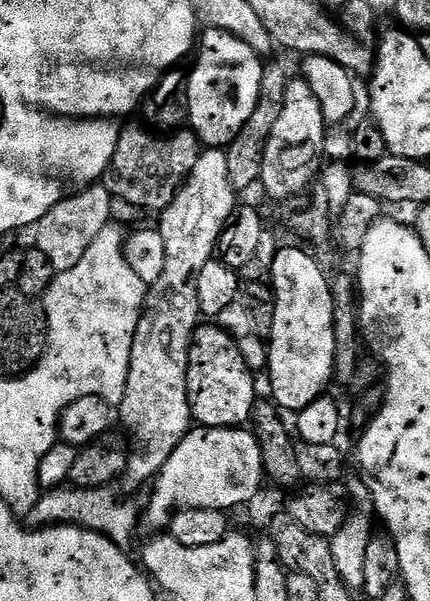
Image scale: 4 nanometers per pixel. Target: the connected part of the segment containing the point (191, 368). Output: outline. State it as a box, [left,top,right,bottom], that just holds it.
[186,323,256,429]

